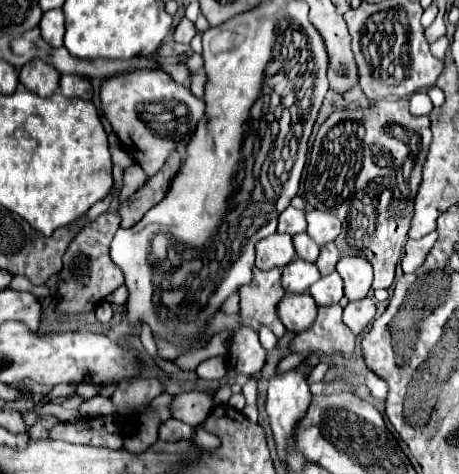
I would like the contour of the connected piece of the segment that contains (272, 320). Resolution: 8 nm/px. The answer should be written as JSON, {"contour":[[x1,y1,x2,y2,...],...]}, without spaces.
{"contour":[[254,267,254,279,248,285,240,287,238,293,244,325,266,325,274,331,274,335,284,335,286,329,276,315,276,305,286,293,280,283,280,269,262,271]]}

